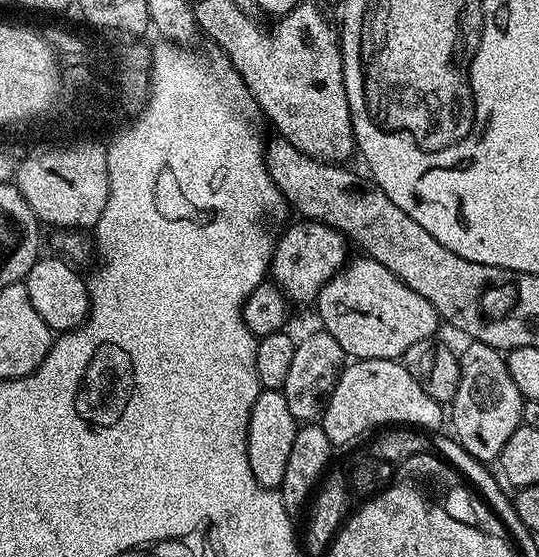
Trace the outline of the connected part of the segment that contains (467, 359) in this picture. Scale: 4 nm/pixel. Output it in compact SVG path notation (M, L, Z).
M474 341L459 355L461 381L455 398L449 404L449 427L455 439L469 454L486 465L491 465L505 449L505 441L521 426L523 417L523 394L509 377L504 352L496 347Z

